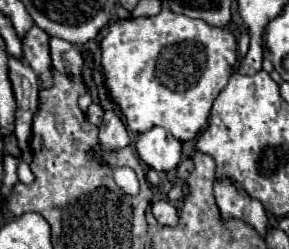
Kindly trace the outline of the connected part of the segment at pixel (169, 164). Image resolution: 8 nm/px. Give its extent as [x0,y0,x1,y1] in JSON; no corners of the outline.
[137,128,181,172]

